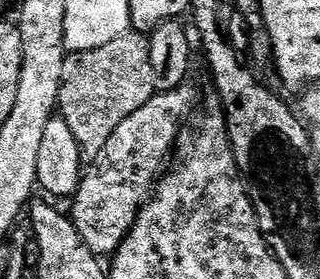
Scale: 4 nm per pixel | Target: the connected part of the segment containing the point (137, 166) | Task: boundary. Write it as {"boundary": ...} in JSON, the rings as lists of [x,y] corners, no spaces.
{"boundary":[[[186,81],[158,90],[147,105],[136,110],[115,129],[99,157],[82,174],[81,186],[71,199],[71,218],[91,253],[99,257],[112,257],[119,245],[123,245],[127,233],[131,233],[141,206],[153,194],[157,180],[170,162],[182,127],[198,110],[197,91],[191,83]]]}

